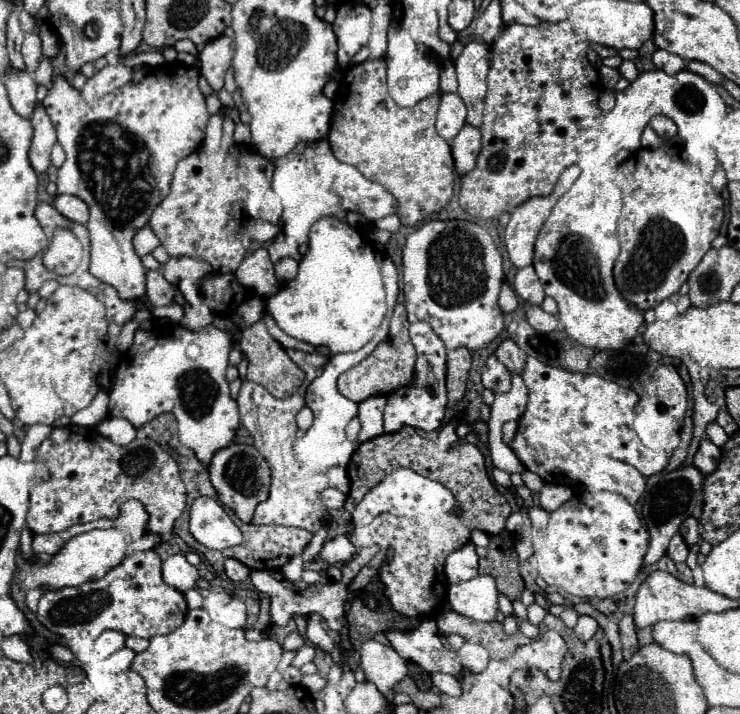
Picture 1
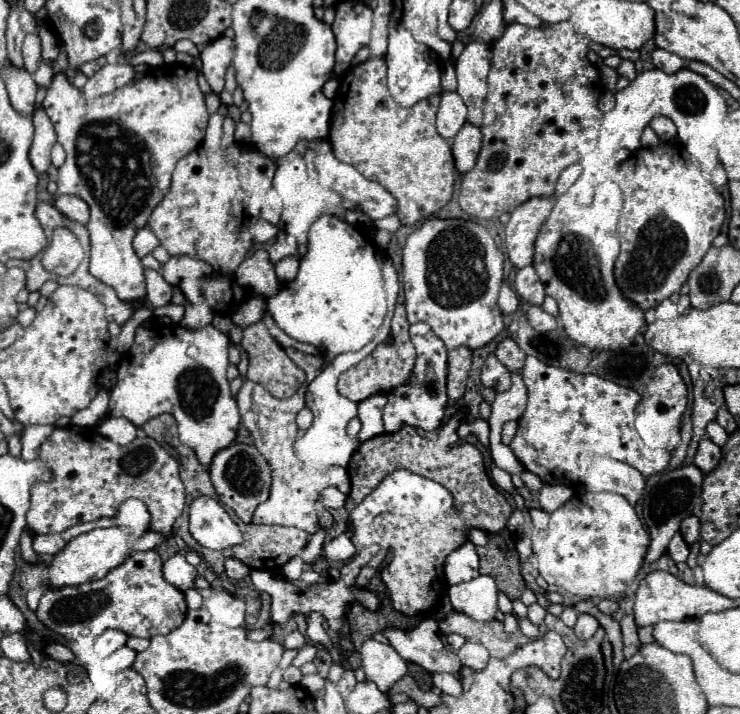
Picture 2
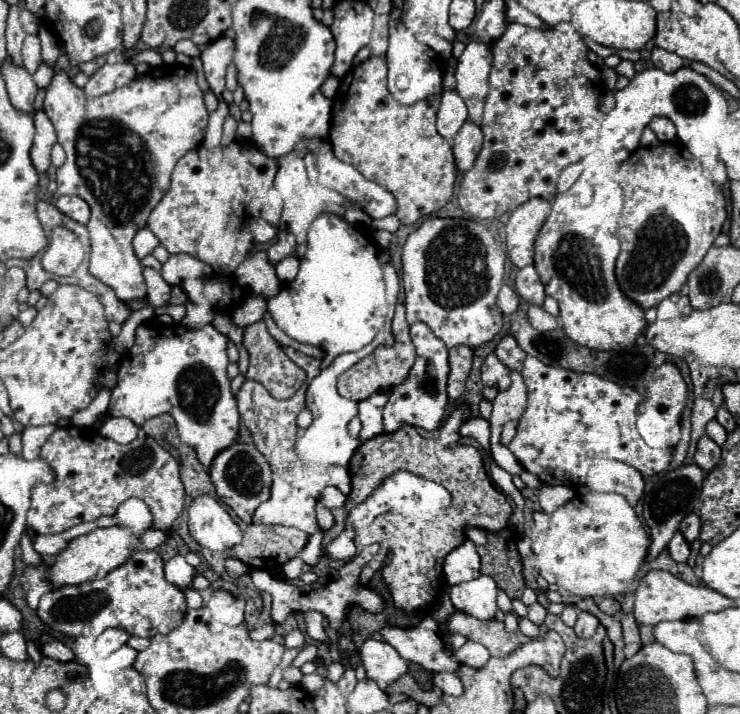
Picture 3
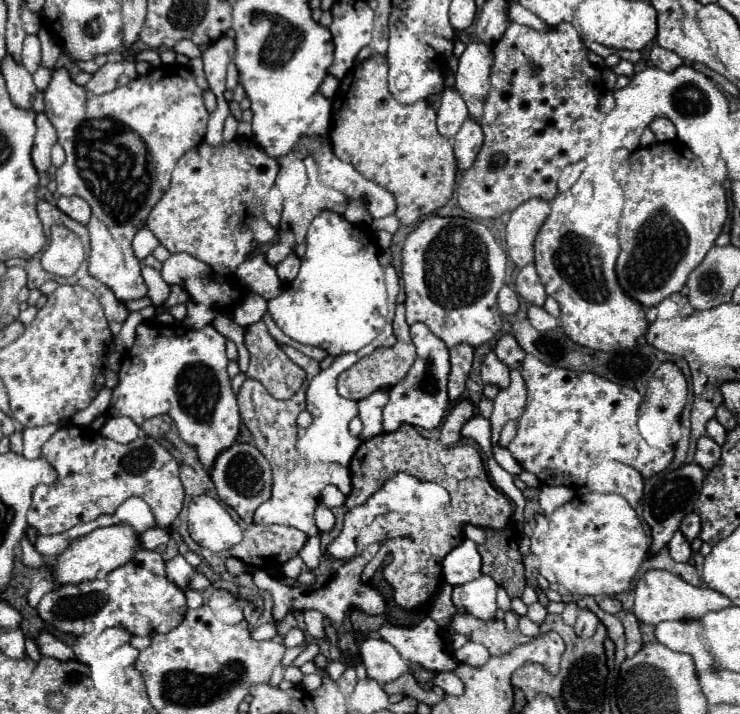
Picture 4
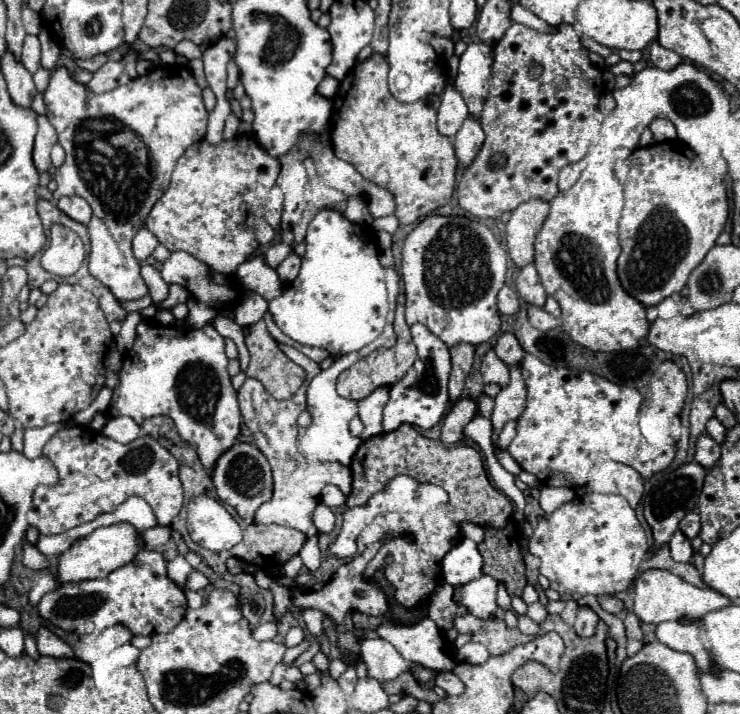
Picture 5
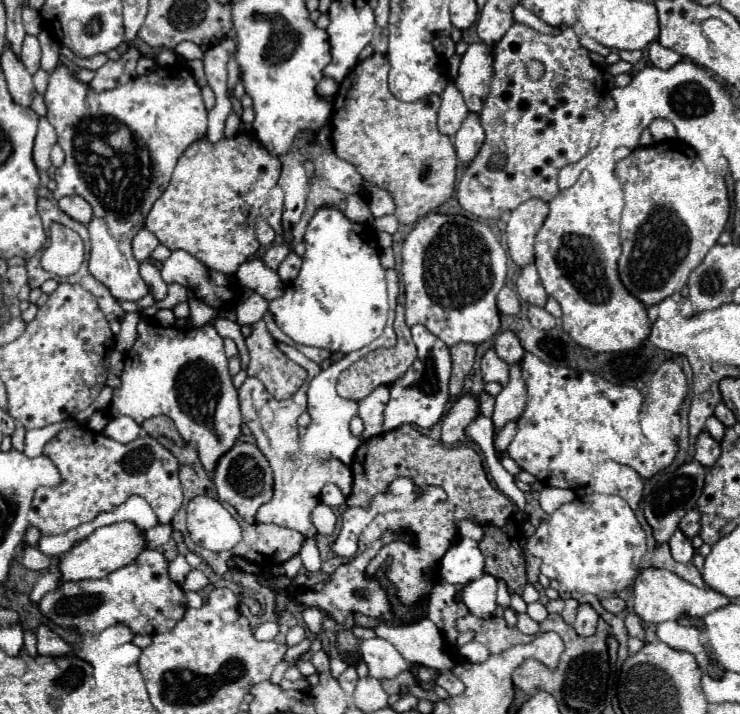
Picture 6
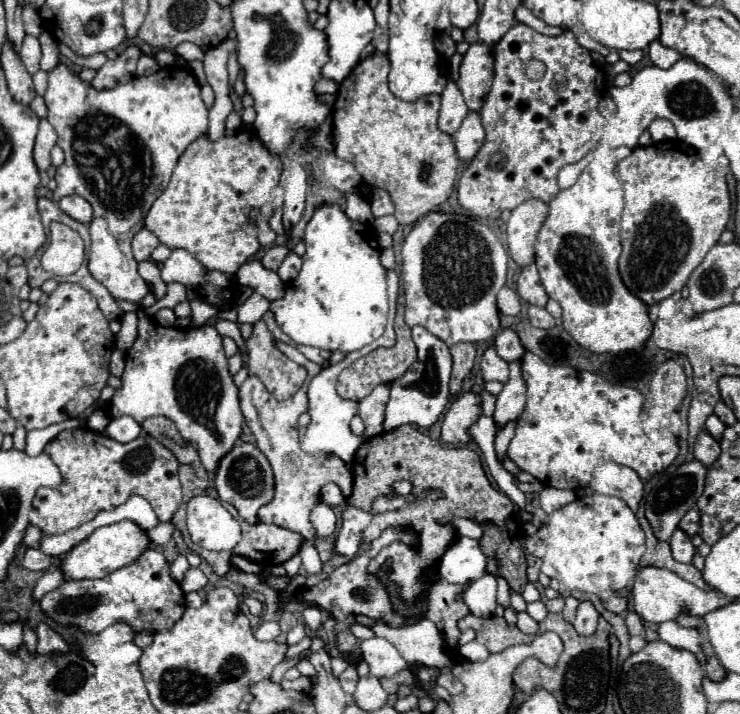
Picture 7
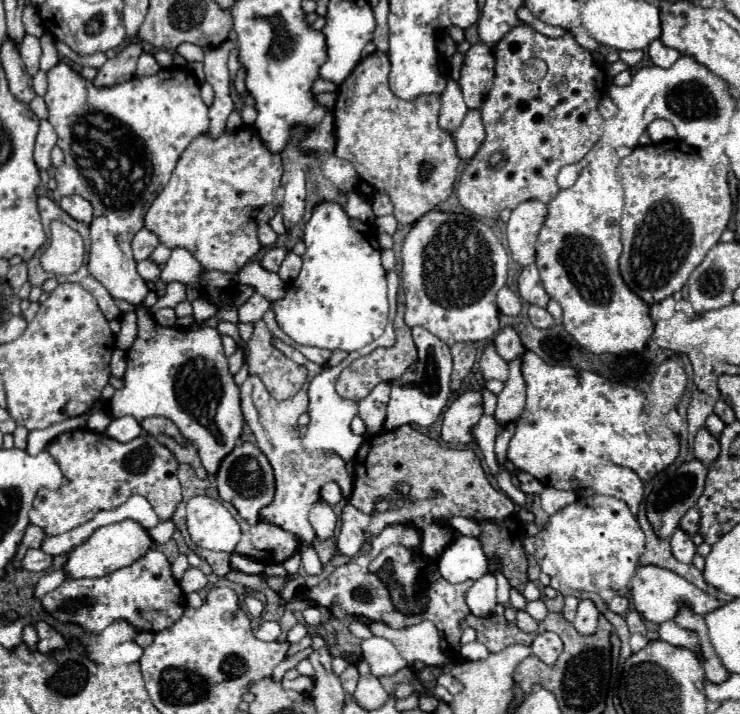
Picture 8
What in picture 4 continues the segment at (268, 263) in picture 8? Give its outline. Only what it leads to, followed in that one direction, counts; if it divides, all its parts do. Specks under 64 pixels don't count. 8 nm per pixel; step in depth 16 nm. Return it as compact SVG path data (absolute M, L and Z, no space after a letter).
M280 238L280 242L276 242L276 244L272 244L272 246L268 248L268 252L266 252L268 262L270 262L272 266L276 266L282 258L286 258L288 254L292 254L292 252L294 252L294 248L292 248L292 246L294 246L294 244L282 242L282 238Z

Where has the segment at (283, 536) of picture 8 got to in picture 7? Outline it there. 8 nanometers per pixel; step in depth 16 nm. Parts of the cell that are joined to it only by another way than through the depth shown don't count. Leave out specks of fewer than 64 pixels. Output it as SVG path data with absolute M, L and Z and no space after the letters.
M236 516L242 526L240 540L240 556L258 564L284 564L288 558L298 554L302 540L298 532L288 532L276 524L246 524L240 516Z

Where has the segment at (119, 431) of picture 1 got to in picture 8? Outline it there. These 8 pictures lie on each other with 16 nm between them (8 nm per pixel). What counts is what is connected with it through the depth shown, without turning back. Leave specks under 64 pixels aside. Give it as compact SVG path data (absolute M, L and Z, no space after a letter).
M120 416L120 418L114 418L110 422L110 426L106 428L106 436L118 440L118 442L130 442L134 440L136 436L140 436L142 428L140 424L132 418L132 416Z

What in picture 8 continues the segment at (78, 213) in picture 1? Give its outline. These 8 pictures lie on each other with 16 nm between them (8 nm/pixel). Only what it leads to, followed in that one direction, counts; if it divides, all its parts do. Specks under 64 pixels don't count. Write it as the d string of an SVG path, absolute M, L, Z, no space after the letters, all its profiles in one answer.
M66 196L60 200L60 208L70 214L74 220L90 224L92 220L92 204L88 200L84 200L82 196Z

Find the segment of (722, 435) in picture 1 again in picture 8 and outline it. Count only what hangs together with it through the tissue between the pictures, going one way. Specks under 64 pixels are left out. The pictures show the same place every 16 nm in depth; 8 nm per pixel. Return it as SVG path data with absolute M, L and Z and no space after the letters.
M712 414L712 416L708 416L708 420L706 420L706 430L712 434L712 436L720 436L722 434L722 430L724 430L724 422L716 416L716 414Z

